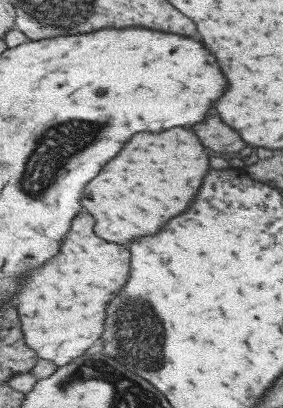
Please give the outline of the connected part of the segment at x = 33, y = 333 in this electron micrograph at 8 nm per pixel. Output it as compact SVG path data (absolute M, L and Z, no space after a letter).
M78 215L74 231L70 231L70 239L66 239L66 247L62 247L62 255L58 255L54 263L42 267L42 271L30 275L22 295L16 297L22 297L16 301L16 306L20 305L18 311L22 315L22 329L26 331L25 343L37 352L39 360L44 359L60 367L83 357L96 341L100 342L102 333L106 331L104 323L108 317L108 305L113 301L112 297L116 298L122 292L122 287L130 279L130 247L104 241L96 235L94 227L96 219L92 215Z

